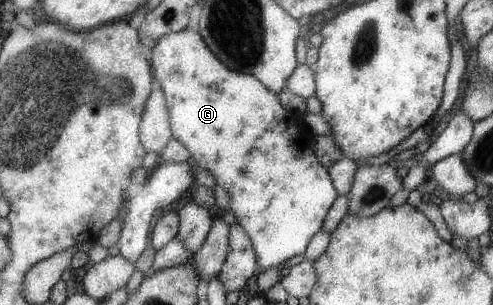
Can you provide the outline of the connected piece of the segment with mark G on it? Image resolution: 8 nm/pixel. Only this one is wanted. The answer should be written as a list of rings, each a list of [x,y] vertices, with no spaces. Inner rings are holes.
[[[180,30],[176,33],[167,33],[159,37],[153,47],[150,48],[152,55],[150,61],[150,76],[155,78],[157,88],[161,89],[167,105],[168,121],[170,126],[170,136],[179,140],[189,151],[190,162],[199,170],[207,170],[213,174],[216,184],[227,190],[230,201],[228,202],[229,211],[235,215],[235,220],[239,226],[248,234],[256,254],[256,264],[259,270],[267,270],[270,266],[277,266],[283,261],[297,260],[305,250],[311,236],[322,228],[322,222],[327,210],[331,206],[333,199],[338,195],[331,182],[328,170],[321,166],[313,155],[311,143],[313,134],[306,128],[301,117],[291,109],[283,108],[274,92],[263,86],[253,75],[240,73],[228,69],[208,48],[205,46],[201,35],[193,30]]]

